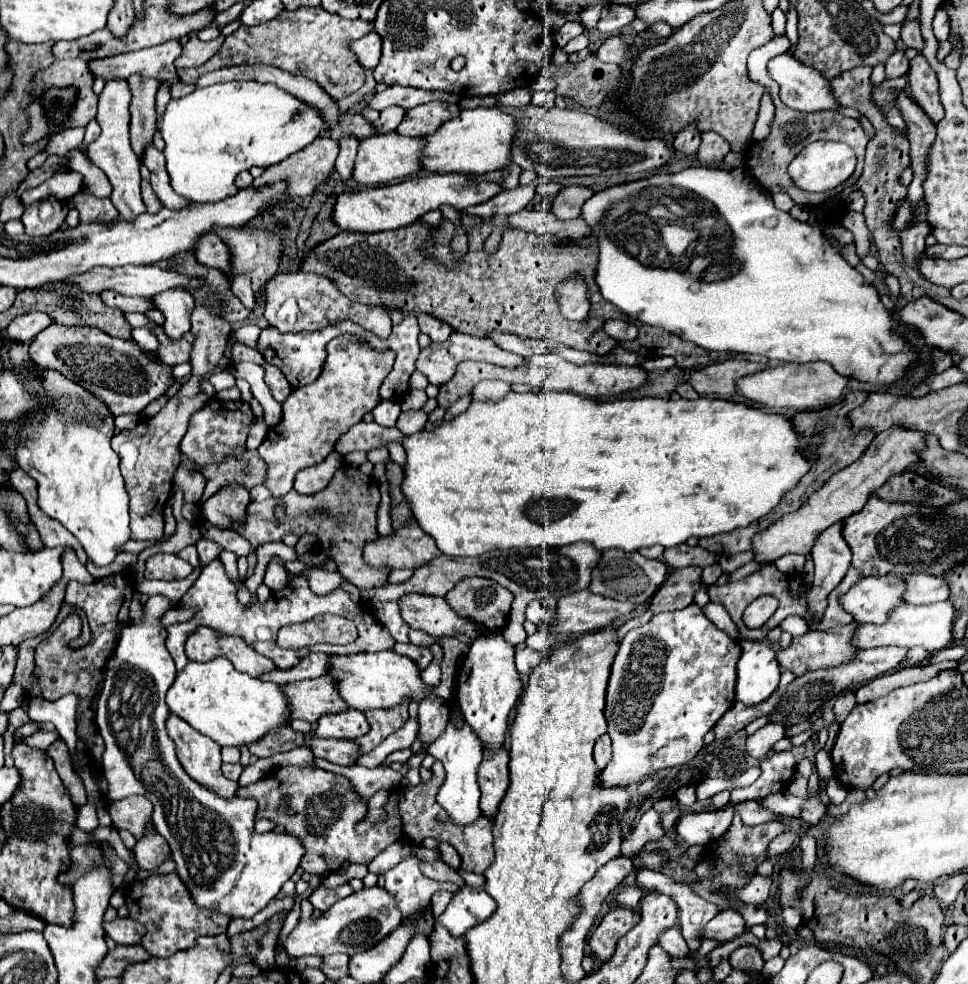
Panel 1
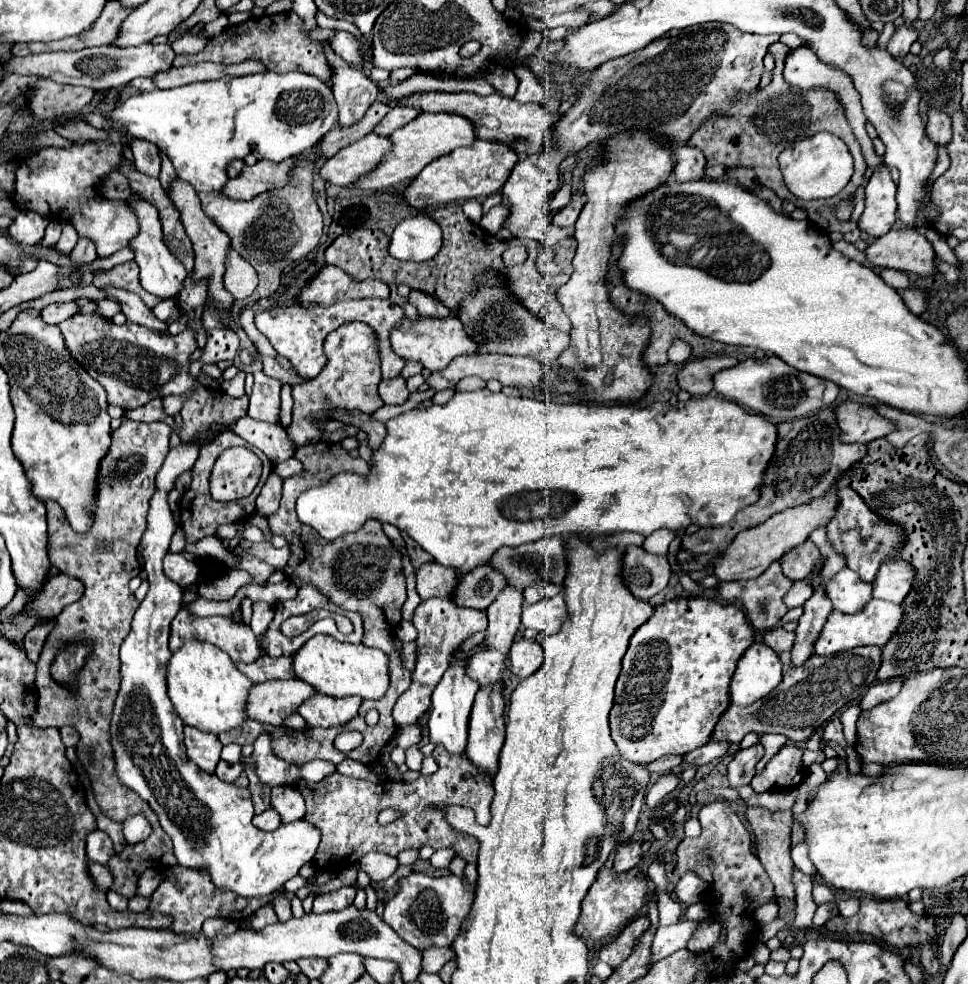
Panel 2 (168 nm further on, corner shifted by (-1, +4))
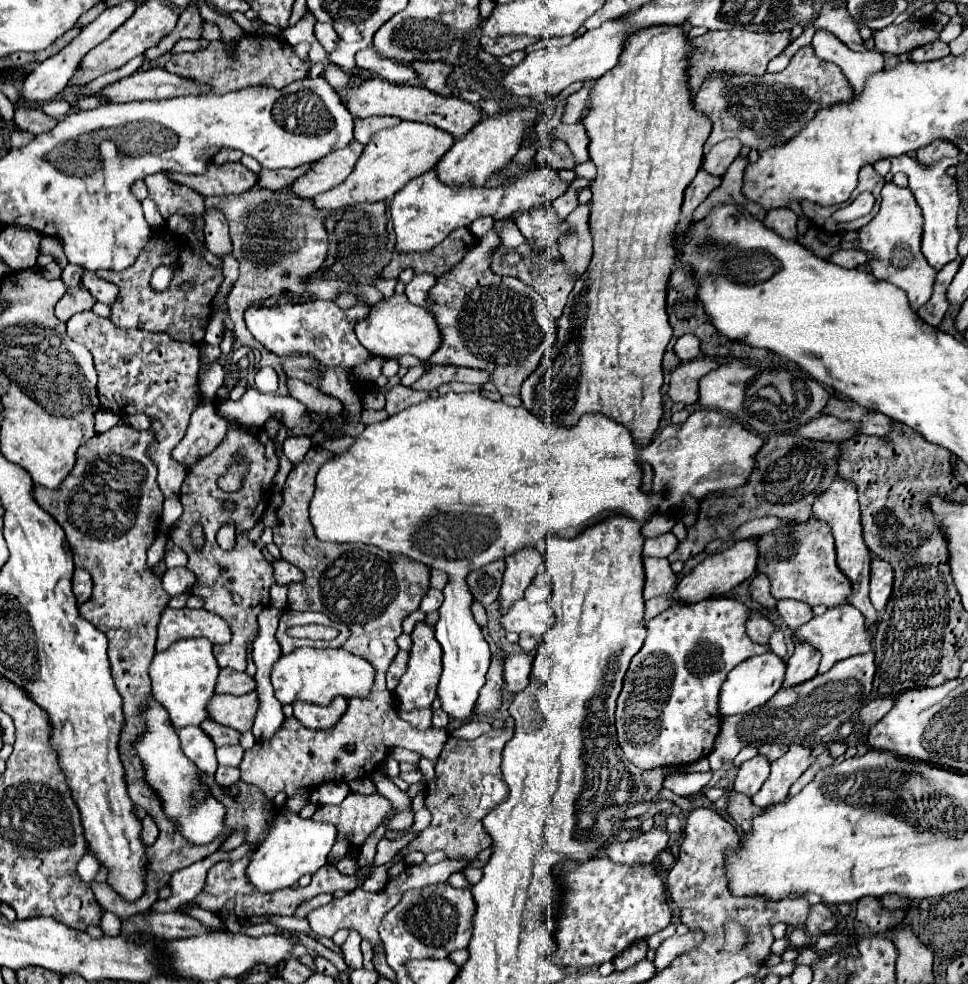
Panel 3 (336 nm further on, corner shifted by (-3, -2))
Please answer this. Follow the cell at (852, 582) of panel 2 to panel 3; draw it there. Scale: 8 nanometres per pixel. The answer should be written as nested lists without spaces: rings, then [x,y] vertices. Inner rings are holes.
[[[812,516],[812,520],[786,520],[784,528],[758,536],[756,570],[770,578],[770,594],[776,600],[800,600],[808,606],[842,604],[852,592],[850,580],[836,566],[836,550],[830,528]]]

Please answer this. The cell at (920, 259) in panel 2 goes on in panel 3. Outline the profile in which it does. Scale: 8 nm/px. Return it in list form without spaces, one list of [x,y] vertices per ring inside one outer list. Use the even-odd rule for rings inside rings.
[[[836,250],[828,258],[828,262],[842,268],[858,268],[858,266],[864,266],[868,260],[866,260],[866,254],[860,250]]]

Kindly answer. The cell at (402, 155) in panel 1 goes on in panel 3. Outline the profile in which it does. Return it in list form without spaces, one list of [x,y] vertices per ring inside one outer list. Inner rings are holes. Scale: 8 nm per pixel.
[[[352,140],[346,148],[330,152],[328,156],[314,162],[310,172],[306,172],[302,178],[298,178],[294,182],[294,186],[290,186],[290,190],[302,198],[314,198],[316,194],[322,194],[322,192],[334,188],[352,172],[354,162],[362,154],[362,148],[364,148],[362,144]]]

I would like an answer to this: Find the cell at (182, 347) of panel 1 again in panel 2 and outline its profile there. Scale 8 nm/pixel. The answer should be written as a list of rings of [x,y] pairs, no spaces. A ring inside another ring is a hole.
[[[106,288],[104,292],[108,294],[110,300],[116,300],[122,304],[122,312],[126,314],[128,322],[134,322],[138,326],[146,326],[148,330],[156,330],[160,334],[164,334],[168,330],[168,324],[158,320],[152,314],[152,310],[140,298],[136,298],[136,294],[130,294],[126,290],[114,290],[114,288]]]

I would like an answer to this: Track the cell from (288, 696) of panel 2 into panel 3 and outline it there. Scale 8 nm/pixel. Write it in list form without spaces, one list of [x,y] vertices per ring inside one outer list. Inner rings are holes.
[[[256,692],[244,694],[244,696],[230,696],[230,694],[220,694],[212,696],[208,710],[210,710],[210,720],[230,726],[238,732],[246,732],[254,724],[258,708],[258,696]]]

